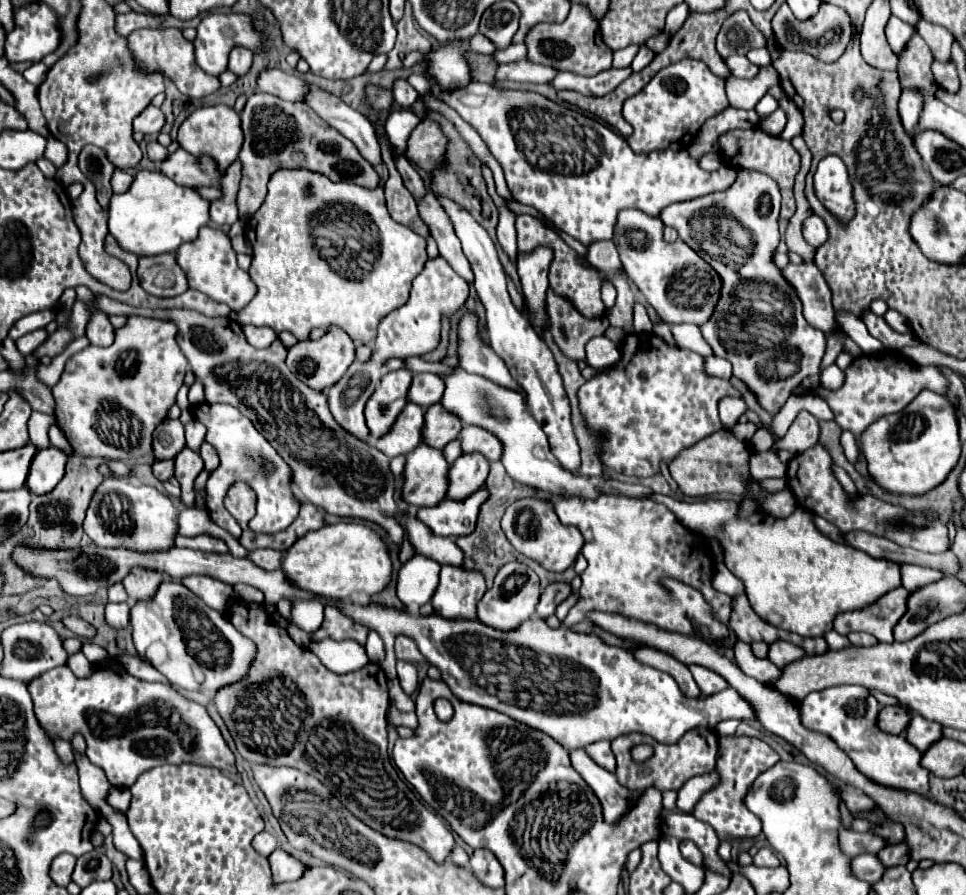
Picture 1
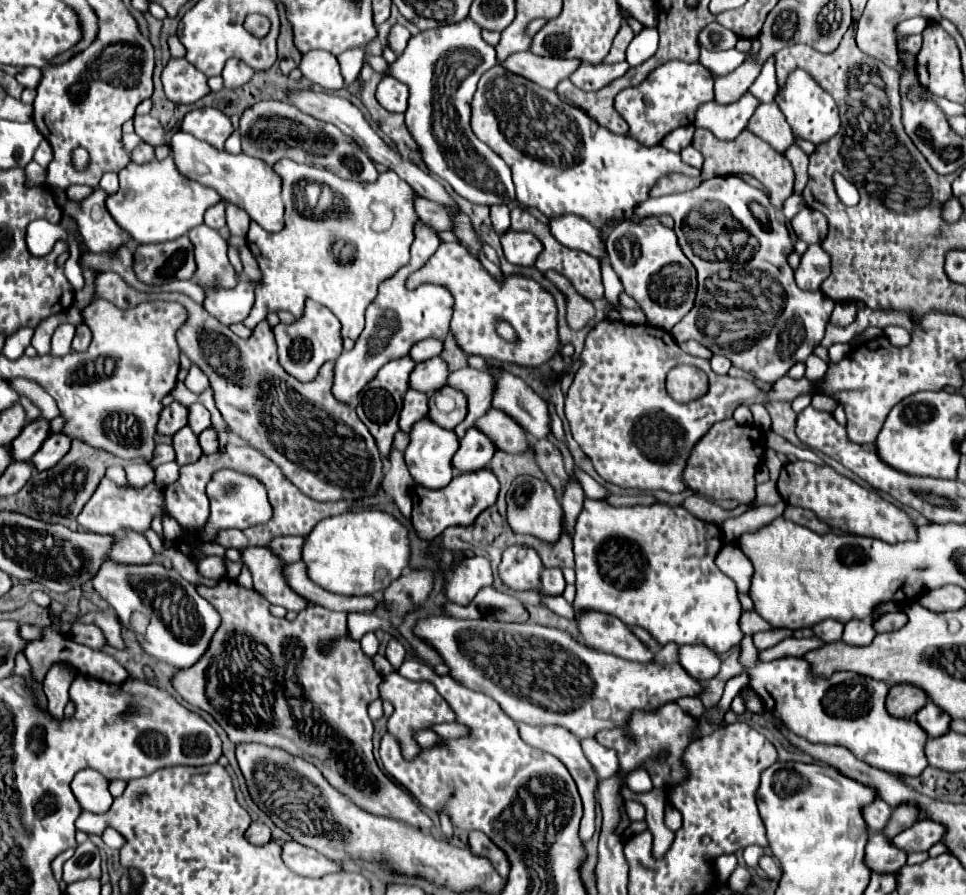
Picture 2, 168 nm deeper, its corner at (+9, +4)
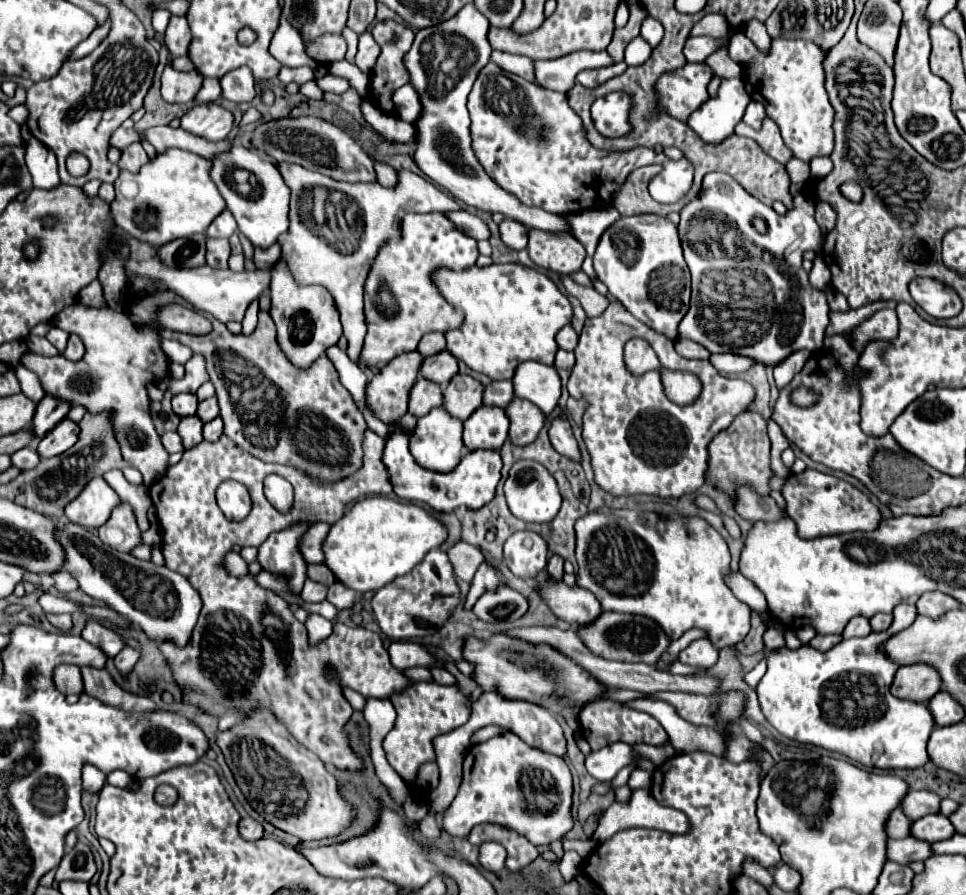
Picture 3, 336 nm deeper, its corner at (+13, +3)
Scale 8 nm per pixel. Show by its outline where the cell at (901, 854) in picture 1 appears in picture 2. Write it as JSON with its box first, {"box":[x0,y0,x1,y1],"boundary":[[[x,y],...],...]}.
{"box":[892,821,944,853],"boundary":[[[918,821],[914,823],[914,827],[908,827],[906,831],[898,833],[892,839],[892,843],[904,853],[916,853],[916,851],[928,851],[942,837],[944,837],[944,827],[932,821]]]}

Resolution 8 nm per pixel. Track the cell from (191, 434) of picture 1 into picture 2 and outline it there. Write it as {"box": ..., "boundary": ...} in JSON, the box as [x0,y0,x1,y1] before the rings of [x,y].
{"box":[188,403,210,435],"boundary":[[[194,403],[188,407],[188,411],[190,411],[188,413],[188,425],[194,431],[194,435],[200,435],[204,429],[210,427],[210,413],[204,405]]]}

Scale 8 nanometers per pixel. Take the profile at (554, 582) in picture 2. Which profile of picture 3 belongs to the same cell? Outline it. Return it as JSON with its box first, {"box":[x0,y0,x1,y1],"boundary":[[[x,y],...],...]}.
{"box":[546,554,564,580],"boundary":[[[554,554],[554,556],[550,556],[550,560],[548,560],[546,572],[550,572],[550,576],[558,576],[558,580],[560,580],[560,578],[562,578],[562,574],[564,574],[562,564],[564,564],[564,560],[562,560],[558,554]]]}

